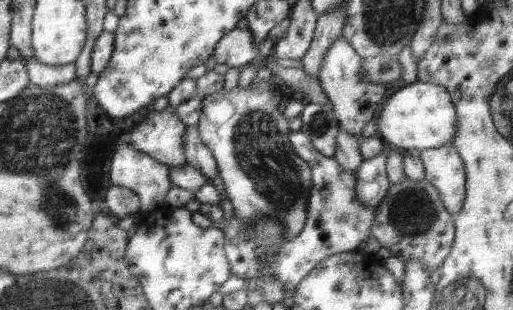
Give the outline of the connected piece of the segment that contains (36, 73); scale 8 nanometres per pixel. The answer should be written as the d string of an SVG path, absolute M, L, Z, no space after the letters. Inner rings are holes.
M22 58L27 67L29 84L44 87L45 85L58 85L75 80L76 70L75 63L66 65L45 65L37 59L25 60Z

